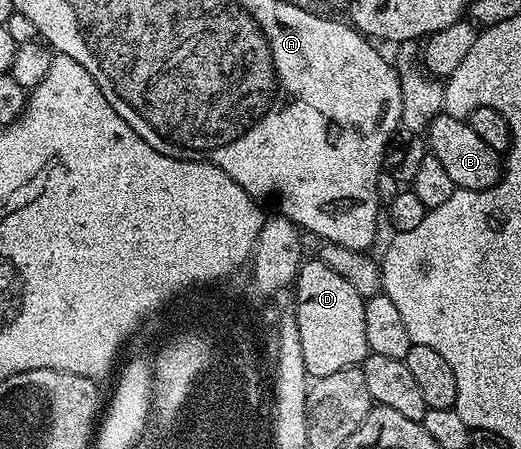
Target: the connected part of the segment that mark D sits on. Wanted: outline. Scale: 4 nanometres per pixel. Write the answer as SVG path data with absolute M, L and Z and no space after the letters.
M317 258L308 259L301 265L296 279L298 300L294 304L296 321L300 328L300 350L304 352L304 366L311 377L324 374L336 374L336 370L344 370L361 365L370 352L368 338L364 338L364 297L356 294L356 290L336 270Z

